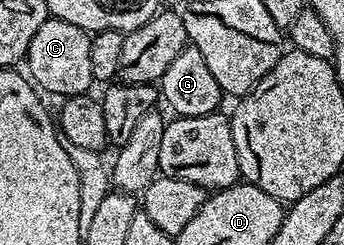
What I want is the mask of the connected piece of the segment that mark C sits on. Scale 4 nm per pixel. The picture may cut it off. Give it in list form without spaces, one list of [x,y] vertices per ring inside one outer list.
[[[49,16],[45,24],[37,28],[37,33],[27,49],[25,67],[27,66],[26,73],[30,81],[40,91],[48,90],[51,94],[60,94],[60,99],[63,100],[87,94],[95,82],[89,57],[90,43],[91,34],[88,31],[77,28],[77,24],[69,24],[69,20]]]

